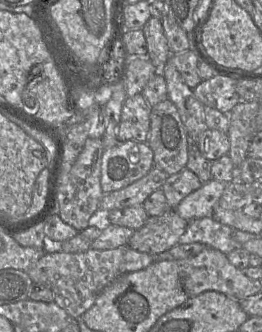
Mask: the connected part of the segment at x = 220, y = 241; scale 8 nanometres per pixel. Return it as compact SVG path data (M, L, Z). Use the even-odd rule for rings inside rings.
M211 215L188 221L186 231L179 238L179 244L202 243L206 248L213 248L225 255L239 245L233 238L234 230L216 221Z

